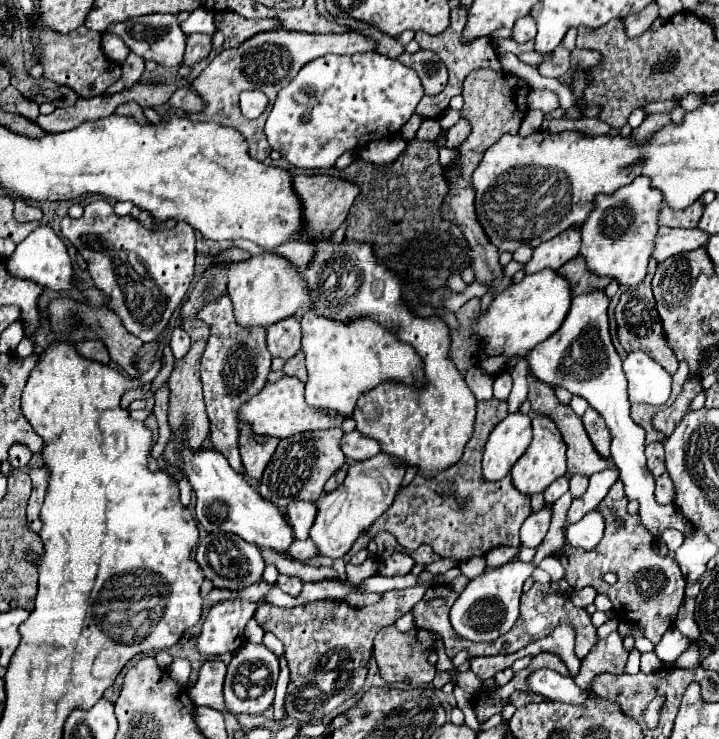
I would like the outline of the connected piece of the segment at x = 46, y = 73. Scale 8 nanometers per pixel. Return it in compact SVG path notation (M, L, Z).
M37 14L37 20L31 22L31 26L35 26L39 32L39 42L37 44L33 42L33 50L39 58L39 64L43 66L43 78L69 86L81 98L101 96L109 86L113 86L121 78L121 66L115 64L113 60L109 60L105 56L105 52L101 52L101 34L99 32L93 32L93 30L81 26L73 32L61 34L51 28L43 28L39 14Z

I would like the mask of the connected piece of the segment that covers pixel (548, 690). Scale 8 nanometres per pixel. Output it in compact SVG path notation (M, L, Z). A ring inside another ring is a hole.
M539 668L533 670L527 676L527 686L531 688L533 694L559 700L559 702L569 702L569 704L583 704L587 698L587 692L581 690L571 676L561 676L555 670L549 668Z

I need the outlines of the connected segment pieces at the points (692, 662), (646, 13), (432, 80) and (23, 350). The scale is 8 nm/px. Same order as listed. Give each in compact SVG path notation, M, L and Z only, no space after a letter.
M691 646L689 650L685 650L681 654L681 658L677 660L675 666L681 666L681 668L695 668L699 664L699 648L697 646Z
M655 2L647 4L647 8L643 8L643 12L635 14L635 16L627 16L627 18L623 20L625 34L627 34L629 38L635 38L635 36L643 34L643 32L651 26L651 22L653 22L657 16L659 16L657 4L655 4Z
M419 50L415 54L403 52L399 62L413 68L423 82L425 94L439 94L447 84L447 68L439 60L439 56L431 50Z
M23 338L23 340L19 342L19 346L17 346L15 354L17 354L17 356L21 356L21 358L25 358L25 356L31 356L31 354L35 352L35 348L37 348L35 340L31 340L31 338Z

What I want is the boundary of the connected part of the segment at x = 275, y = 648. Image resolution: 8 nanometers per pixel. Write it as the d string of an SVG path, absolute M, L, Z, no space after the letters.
M266 632L263 636L262 643L271 650L276 656L283 655L283 644L272 633Z

